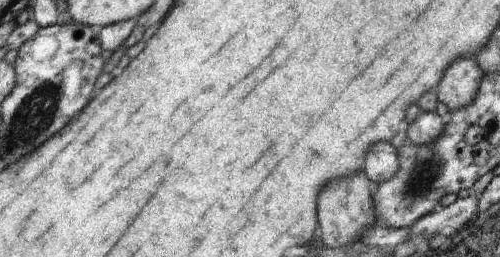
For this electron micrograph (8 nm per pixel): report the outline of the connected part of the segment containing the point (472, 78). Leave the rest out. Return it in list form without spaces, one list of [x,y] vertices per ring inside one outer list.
[[[459,57],[444,70],[444,80],[436,86],[438,101],[449,112],[468,106],[475,97],[483,75],[474,58]]]

